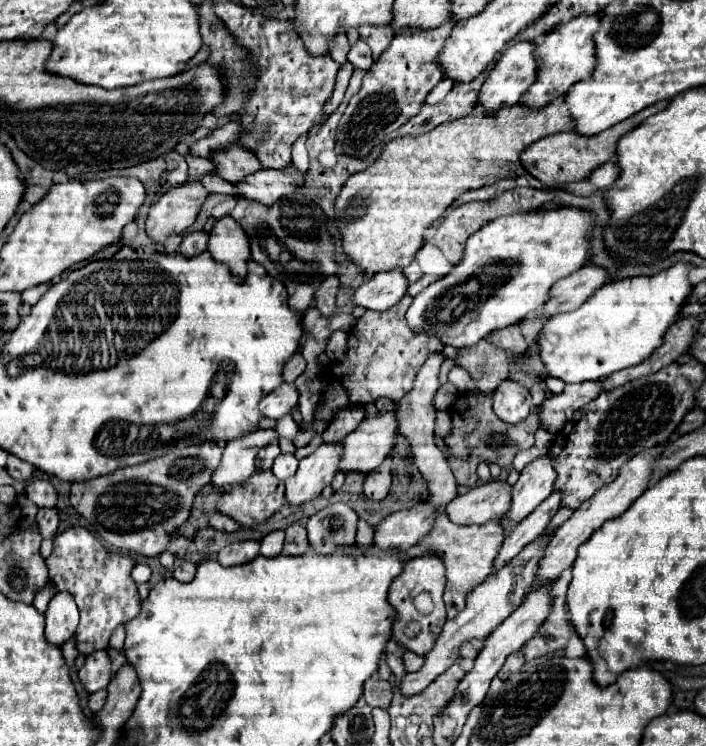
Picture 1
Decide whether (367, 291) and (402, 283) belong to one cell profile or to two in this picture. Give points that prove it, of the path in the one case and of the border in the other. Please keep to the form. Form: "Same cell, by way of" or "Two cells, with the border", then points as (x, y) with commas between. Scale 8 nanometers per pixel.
Same cell, by way of (378, 286)

